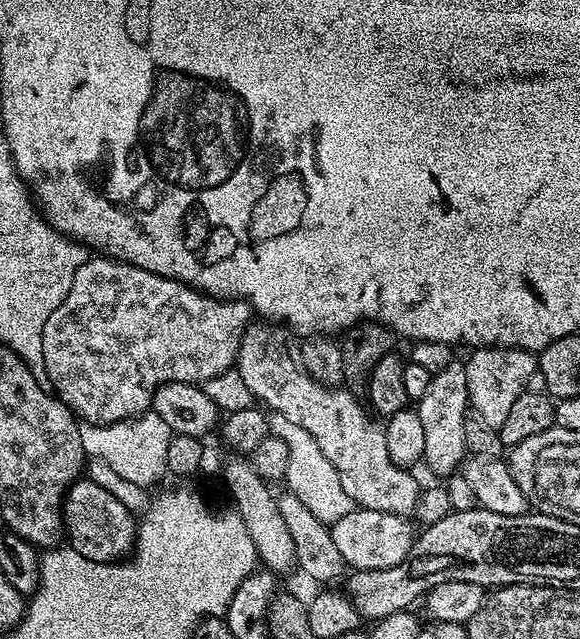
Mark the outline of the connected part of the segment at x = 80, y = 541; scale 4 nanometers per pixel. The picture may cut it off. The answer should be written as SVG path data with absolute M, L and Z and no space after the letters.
M80 478L67 489L63 502L65 532L71 536L70 547L93 562L119 562L132 551L137 539L136 517L109 490L97 486L90 478Z

